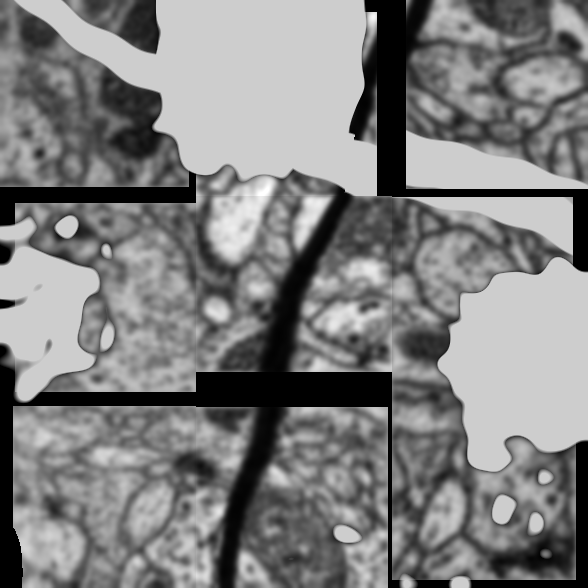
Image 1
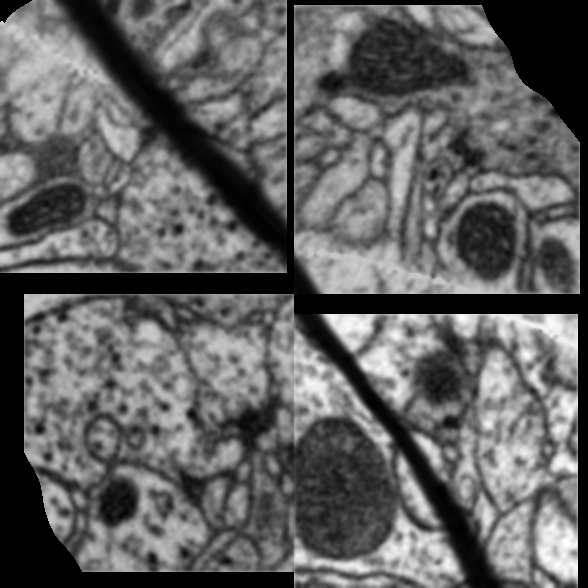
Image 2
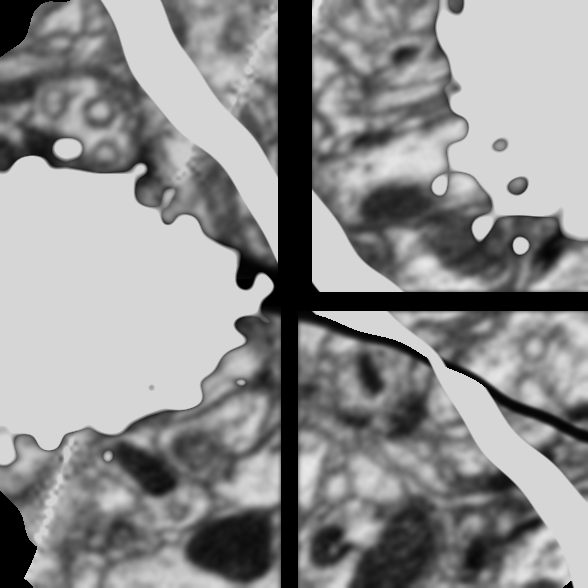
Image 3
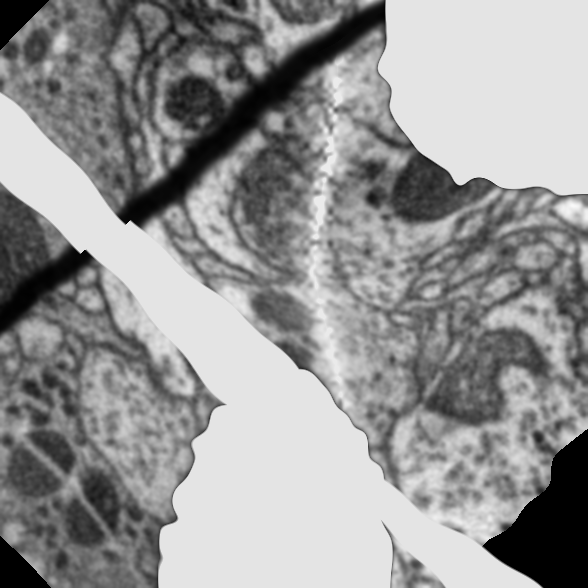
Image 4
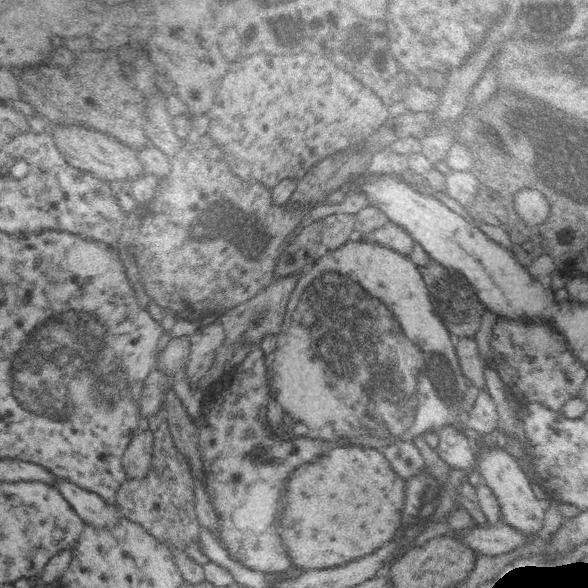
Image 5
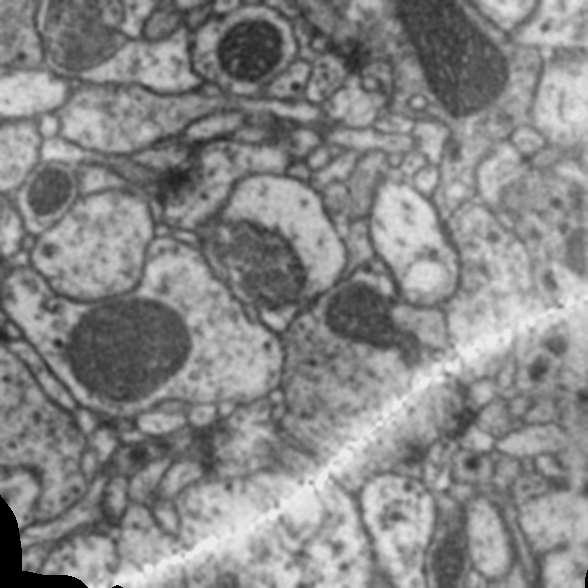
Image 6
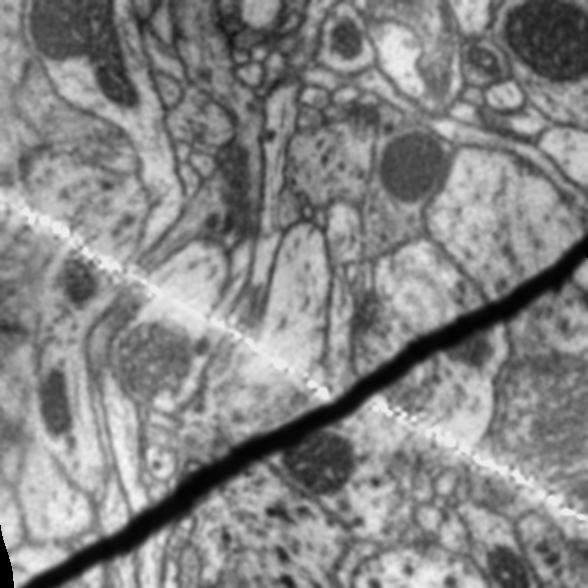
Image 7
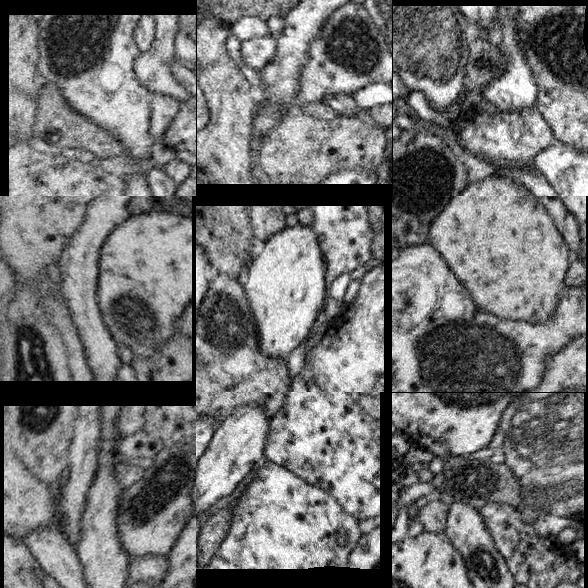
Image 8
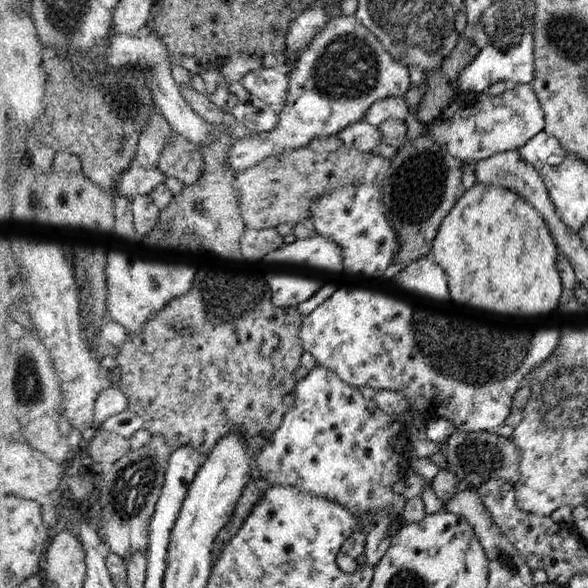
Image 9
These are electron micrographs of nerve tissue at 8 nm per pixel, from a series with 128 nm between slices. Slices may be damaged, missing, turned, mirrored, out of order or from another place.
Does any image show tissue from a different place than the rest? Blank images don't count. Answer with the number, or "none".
3

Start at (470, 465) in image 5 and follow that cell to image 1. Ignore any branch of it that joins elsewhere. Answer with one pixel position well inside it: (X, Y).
(442, 114)

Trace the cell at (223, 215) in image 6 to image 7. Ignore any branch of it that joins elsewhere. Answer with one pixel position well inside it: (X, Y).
(302, 273)

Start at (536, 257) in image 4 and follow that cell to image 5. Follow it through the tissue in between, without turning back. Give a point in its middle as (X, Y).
(138, 458)

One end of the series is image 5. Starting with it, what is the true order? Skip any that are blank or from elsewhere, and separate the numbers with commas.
5, 1, 4, 6, 2, 9, 8, 7

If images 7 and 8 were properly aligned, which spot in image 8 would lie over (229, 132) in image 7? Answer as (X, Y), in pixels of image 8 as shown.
(207, 115)

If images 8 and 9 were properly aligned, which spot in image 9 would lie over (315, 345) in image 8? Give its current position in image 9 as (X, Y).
(325, 301)

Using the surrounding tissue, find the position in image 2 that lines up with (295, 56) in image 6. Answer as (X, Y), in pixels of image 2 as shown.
(466, 201)

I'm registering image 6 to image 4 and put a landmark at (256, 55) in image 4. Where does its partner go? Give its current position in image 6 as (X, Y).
(171, 41)

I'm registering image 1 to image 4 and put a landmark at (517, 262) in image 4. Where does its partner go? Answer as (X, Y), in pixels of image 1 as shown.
(377, 506)

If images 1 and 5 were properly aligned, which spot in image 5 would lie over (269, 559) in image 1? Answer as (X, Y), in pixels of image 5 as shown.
(40, 346)

